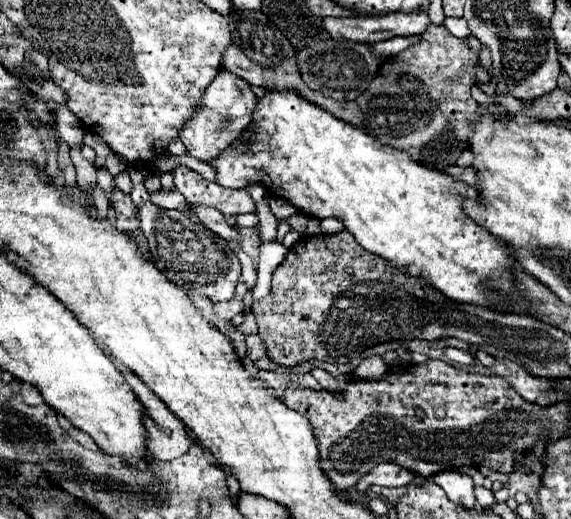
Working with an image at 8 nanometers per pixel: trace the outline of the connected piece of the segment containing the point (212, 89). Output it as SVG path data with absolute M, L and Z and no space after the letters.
M220 70L218 76L212 80L212 84L206 88L192 120L188 120L188 124L184 124L184 128L180 130L180 140L186 146L188 154L202 162L216 158L222 150L228 148L228 144L234 138L238 138L246 130L246 126L252 120L254 104L256 96L250 90L248 82L244 82L240 76L228 70Z

